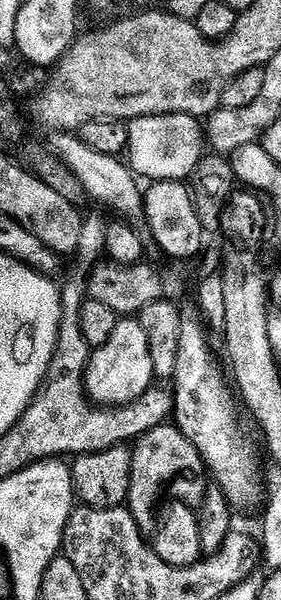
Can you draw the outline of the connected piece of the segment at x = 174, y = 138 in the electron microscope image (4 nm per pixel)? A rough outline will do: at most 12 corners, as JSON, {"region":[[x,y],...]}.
{"region":[[200,119],[128,123],[127,162],[148,181],[186,181],[205,156]]}

